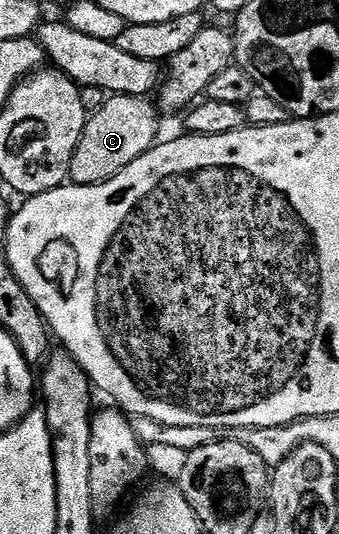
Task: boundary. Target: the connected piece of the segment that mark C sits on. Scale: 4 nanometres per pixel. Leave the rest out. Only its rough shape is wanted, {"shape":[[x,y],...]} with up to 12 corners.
{"shape":[[111,95],[70,163],[102,184],[154,147],[159,109]]}

